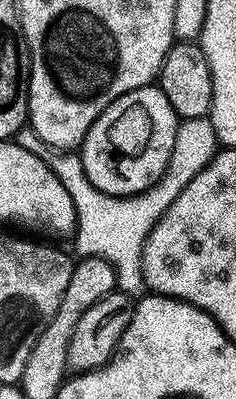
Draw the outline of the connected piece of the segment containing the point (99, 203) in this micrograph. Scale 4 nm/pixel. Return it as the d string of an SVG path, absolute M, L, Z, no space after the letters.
M207 117L182 120L176 130L176 146L172 148L172 158L165 174L151 188L139 192L137 196L113 196L92 186L77 151L50 148L48 142L44 142L44 138L40 138L40 134L36 134L29 126L18 132L16 142L21 148L28 150L28 154L36 154L36 158L45 162L52 174L60 178L60 186L68 190L68 198L72 198L78 218L76 235L73 237L74 244L78 247L77 255L109 261L118 279L117 291L126 293L131 298L141 297L146 288L142 254L150 232L158 225L158 219L168 210L168 206L176 202L188 182L192 182L192 178L196 178L196 174L200 174L200 170L210 164L211 158L220 148L214 124Z

